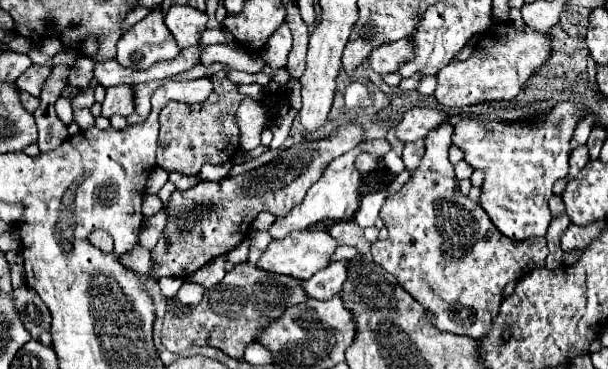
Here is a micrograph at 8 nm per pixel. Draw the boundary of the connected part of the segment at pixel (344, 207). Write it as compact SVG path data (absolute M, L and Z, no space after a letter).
M353 148L349 152L345 152L343 156L335 158L327 170L323 172L321 180L317 184L313 184L305 196L305 200L301 204L297 204L285 218L277 218L275 224L271 226L271 236L273 238L283 238L293 230L305 230L311 224L319 222L319 220L351 220L353 214L359 208L359 170L355 168L355 158L361 152L369 152L369 150L361 150L361 148Z

